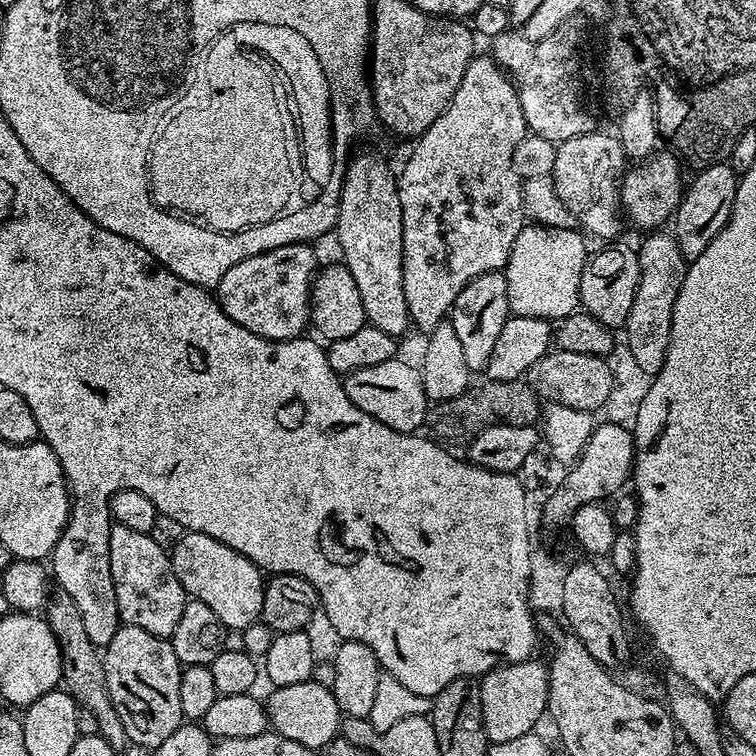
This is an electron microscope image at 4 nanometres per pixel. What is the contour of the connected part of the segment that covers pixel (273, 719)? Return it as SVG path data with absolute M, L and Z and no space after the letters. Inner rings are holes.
M313 678L298 686L272 688L266 696L266 707L271 731L307 748L324 750L341 735L342 713L331 687L327 683L319 684L318 680Z

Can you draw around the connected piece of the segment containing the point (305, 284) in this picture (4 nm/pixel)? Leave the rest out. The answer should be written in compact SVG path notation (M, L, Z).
M311 243L278 246L278 250L266 250L266 254L257 254L255 258L246 258L238 266L222 274L222 282L214 290L220 309L238 326L246 326L250 334L258 334L267 340L294 340L305 335L304 327L310 324L310 305L312 303L312 282L316 279L318 263L316 252Z

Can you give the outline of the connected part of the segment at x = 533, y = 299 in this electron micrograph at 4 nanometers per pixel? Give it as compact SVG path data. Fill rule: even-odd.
M535 222L525 223L518 238L514 238L508 267L503 269L508 283L508 307L515 315L559 322L581 307L580 279L584 261L590 255L589 249L584 249L583 239L575 227L551 228Z

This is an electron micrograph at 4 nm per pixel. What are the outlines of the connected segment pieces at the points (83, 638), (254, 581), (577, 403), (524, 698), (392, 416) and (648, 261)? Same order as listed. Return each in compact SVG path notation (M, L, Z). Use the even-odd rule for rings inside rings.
M60 592L57 597L57 600L55 597L55 599L47 605L46 619L52 626L52 633L56 636L57 642L60 643L63 687L75 698L79 707L90 710L90 714L94 714L94 718L98 718L99 736L101 736L117 754L123 753L124 750L128 748L130 741L126 730L122 727L122 718L118 718L118 710L114 710L114 702L110 702L110 690L106 690L106 670L104 669L104 657L101 649L96 648L94 642L90 642L90 637L86 634L85 628L82 627L80 615L78 614L78 606L74 606L74 598L70 598L70 594L66 594L65 592Z
M185 531L183 535L184 537L176 545L171 545L170 555L174 574L178 574L178 582L182 582L184 591L188 593L189 597L206 602L206 606L210 606L210 610L214 610L214 614L218 614L225 629L248 628L252 623L257 623L263 614L263 592L266 583L266 576L262 569L254 562L250 562L250 558L238 554L238 550L230 550L230 546L218 542L218 538L210 538L206 534L189 531Z
M549 350L530 366L526 373L526 384L534 389L541 401L596 414L605 407L607 399L610 398L612 378L610 366L603 356Z
M539 659L523 660L520 664L502 664L485 672L479 681L482 694L482 722L486 726L486 734L492 744L510 742L514 738L522 738L522 734L533 731L540 719L545 719L548 711L548 668L540 665Z
M403 358L378 362L378 366L366 366L366 370L354 370L349 376L343 377L344 389L358 406L358 410L366 410L370 418L378 418L390 430L399 432L419 433L428 416L430 401L423 386L421 369L414 363L407 364Z
M652 230L641 244L638 244L640 258L640 277L638 290L634 294L634 306L630 306L630 318L626 318L622 329L623 338L635 361L642 366L649 377L657 376L662 370L662 362L666 362L666 350L670 346L670 326L674 318L674 302L678 302L678 290L682 290L682 282L688 273L689 261L685 260L682 250L678 250L675 235L668 230Z

